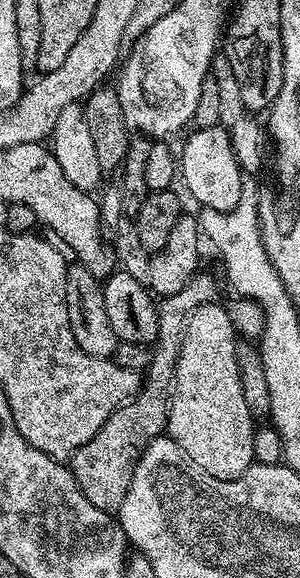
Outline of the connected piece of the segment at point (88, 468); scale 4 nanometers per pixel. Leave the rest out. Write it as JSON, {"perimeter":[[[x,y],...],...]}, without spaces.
{"perimeter":[[[196,273],[177,293],[158,300],[159,332],[151,352],[151,364],[141,379],[141,390],[120,410],[115,411],[101,425],[101,429],[85,445],[76,449],[69,460],[69,466],[79,492],[97,509],[117,513],[125,501],[125,493],[129,493],[129,485],[133,481],[133,469],[147,444],[160,438],[166,432],[167,418],[171,402],[177,389],[177,365],[179,351],[183,347],[183,334],[188,317],[201,305],[216,302],[219,296],[219,283],[211,275]]]}

